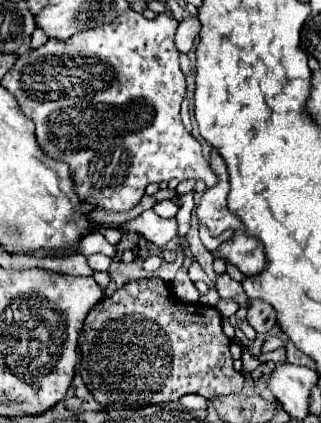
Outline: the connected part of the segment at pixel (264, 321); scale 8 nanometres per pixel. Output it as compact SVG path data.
M254 299L250 301L250 309L248 309L248 323L258 331L258 333L266 333L274 327L276 323L276 309L272 309L272 305L268 305L262 299Z

